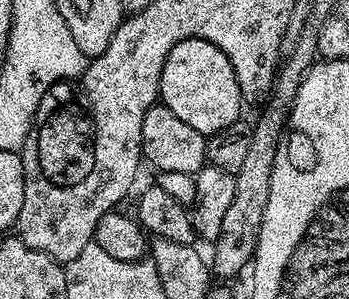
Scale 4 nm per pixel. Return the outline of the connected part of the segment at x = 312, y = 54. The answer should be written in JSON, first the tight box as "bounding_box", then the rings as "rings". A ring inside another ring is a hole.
{"bounding_box":[210,23,318,279],"rings":[[[309,23],[298,39],[297,46],[292,53],[287,54],[280,67],[276,84],[263,106],[264,114],[252,125],[252,138],[250,151],[242,167],[234,175],[235,192],[226,215],[222,218],[221,231],[214,242],[212,257],[210,255],[210,269],[220,279],[230,279],[235,273],[240,273],[249,268],[250,262],[256,255],[256,244],[262,227],[262,215],[266,215],[266,203],[270,199],[270,175],[274,171],[276,154],[282,145],[282,138],[286,133],[286,126],[290,121],[292,104],[298,95],[298,87],[318,61],[318,29],[315,24]],[[281,136],[281,137],[280,137]]]}

